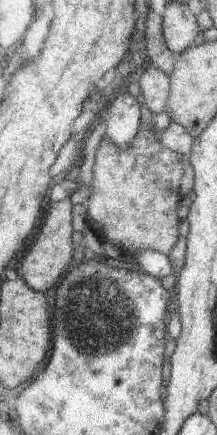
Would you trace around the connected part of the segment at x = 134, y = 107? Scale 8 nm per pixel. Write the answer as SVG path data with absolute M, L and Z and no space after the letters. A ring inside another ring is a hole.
M122 92L111 107L106 112L106 132L104 137L108 137L115 145L125 149L136 136L141 123L142 114L136 98L126 92Z

